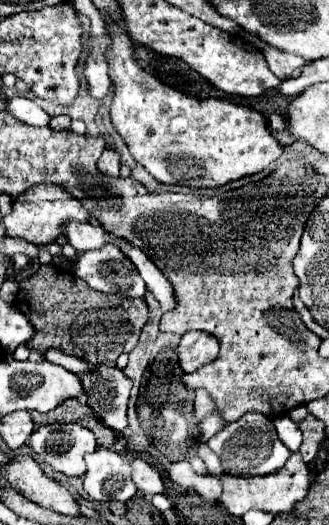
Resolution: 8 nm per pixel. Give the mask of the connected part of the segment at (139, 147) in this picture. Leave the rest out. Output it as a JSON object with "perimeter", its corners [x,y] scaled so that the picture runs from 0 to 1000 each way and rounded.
{"perimeter":[[[356,38],[319,42],[325,76],[337,80],[325,91],[325,126],[331,145],[343,152],[343,194],[331,206],[337,232],[356,244],[362,259],[380,267],[398,297],[416,312],[429,312],[477,347],[495,350],[550,350],[581,358],[641,358],[678,354],[702,343],[763,335],[775,328],[805,324],[830,305],[842,305],[860,290],[860,278],[818,255],[805,225],[745,202],[720,202],[690,190],[629,187],[599,190],[587,183],[562,183],[556,175],[514,168],[465,141],[422,130],[404,107],[404,84]]]}

